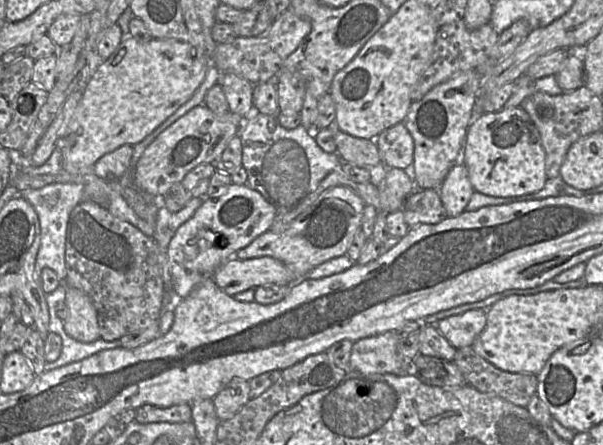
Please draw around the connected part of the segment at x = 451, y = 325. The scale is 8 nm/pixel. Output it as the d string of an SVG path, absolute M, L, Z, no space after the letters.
M471 309L438 321L439 333L455 348L469 347L486 325L486 310Z

